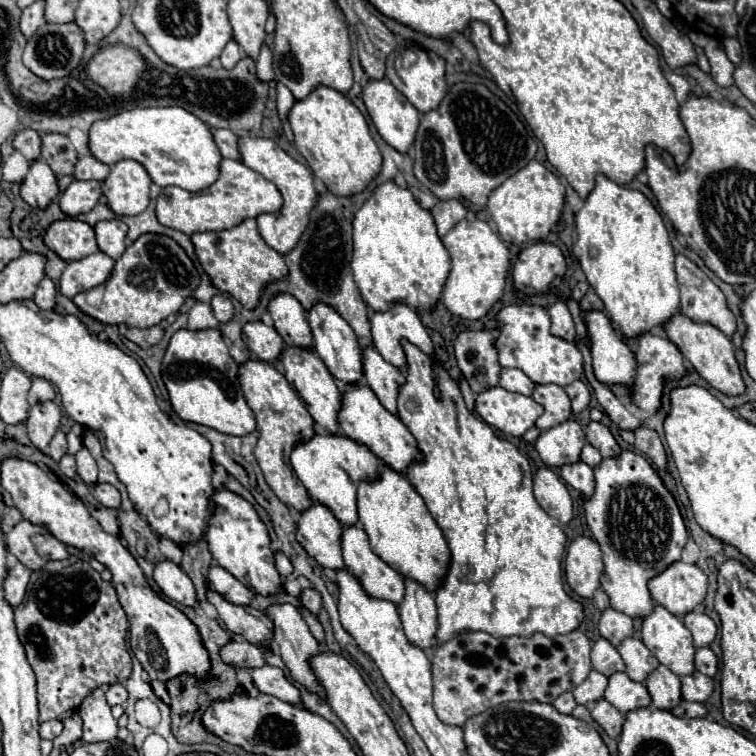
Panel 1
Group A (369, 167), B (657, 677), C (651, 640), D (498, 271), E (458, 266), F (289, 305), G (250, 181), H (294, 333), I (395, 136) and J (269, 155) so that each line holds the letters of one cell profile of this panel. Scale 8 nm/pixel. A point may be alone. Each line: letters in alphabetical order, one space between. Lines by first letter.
A
B
C
D E
F H
G
I
J

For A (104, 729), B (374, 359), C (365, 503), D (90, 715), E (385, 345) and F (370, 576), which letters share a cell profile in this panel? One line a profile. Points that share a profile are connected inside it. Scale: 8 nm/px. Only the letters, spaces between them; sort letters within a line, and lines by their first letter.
A D
B
C
E
F

